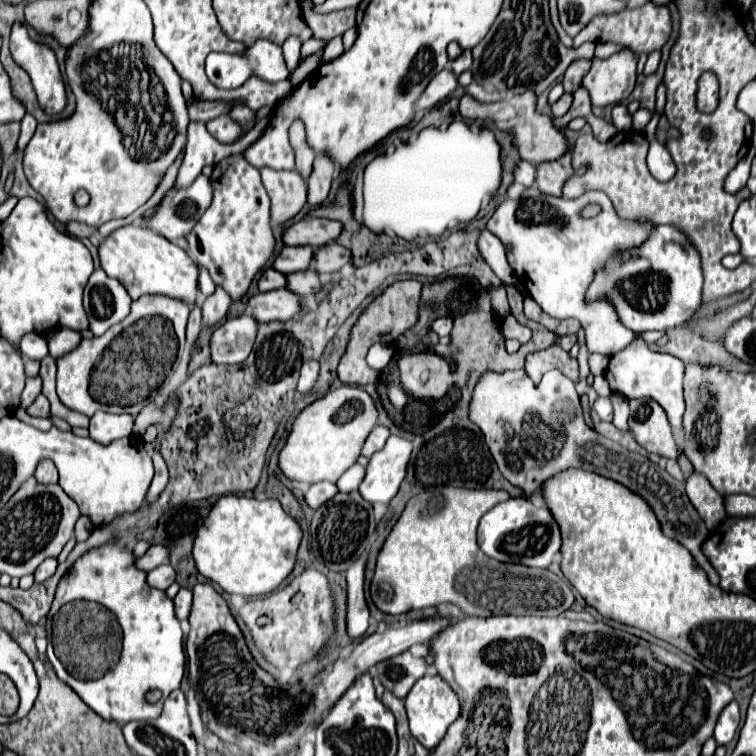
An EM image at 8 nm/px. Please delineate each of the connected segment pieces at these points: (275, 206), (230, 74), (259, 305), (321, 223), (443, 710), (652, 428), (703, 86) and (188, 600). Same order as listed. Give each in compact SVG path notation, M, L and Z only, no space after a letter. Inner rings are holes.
M260 168L264 188L272 200L272 220L284 224L294 218L306 204L306 180L296 172L278 172Z
M260 40L254 46L246 48L244 54L224 54L224 52L208 54L208 78L214 82L216 88L226 88L226 90L240 88L252 76L256 76L264 82L270 82L270 84L286 80L290 76L280 46L276 46L270 40Z
M284 288L258 292L248 300L248 312L260 324L272 320L290 320L300 312L300 298Z
M302 218L284 230L282 242L284 246L326 246L338 238L342 224L326 218Z
M426 674L424 678L420 678L412 686L408 696L404 698L404 708L406 708L408 726L410 726L412 736L418 738L418 742L422 746L426 746L428 750L438 746L438 742L446 734L446 728L460 716L460 702L458 702L456 694L452 692L452 688L438 674L434 674L434 676Z
M630 400L630 432L634 440L652 454L674 458L678 456L678 446L672 436L672 428L664 410L654 400Z
M712 72L702 74L698 82L698 110L712 112L718 106L718 80Z
M180 588L180 592L174 598L176 604L176 618L182 624L184 634L188 632L188 612L190 612L190 604L192 604L192 592L186 588Z

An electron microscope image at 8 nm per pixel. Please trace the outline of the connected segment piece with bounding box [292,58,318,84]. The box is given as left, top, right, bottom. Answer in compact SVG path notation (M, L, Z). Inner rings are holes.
M308 58L308 60L292 74L292 84L300 84L310 72L314 72L316 66L318 66L318 58Z

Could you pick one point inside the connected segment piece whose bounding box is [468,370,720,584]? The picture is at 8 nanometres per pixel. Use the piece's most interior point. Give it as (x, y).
(539, 429)

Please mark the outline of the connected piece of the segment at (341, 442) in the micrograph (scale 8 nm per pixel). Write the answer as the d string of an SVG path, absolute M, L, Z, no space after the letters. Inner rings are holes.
M340 386L328 392L326 396L314 400L296 416L288 432L286 444L278 454L278 468L288 480L298 480L306 484L322 480L336 482L344 474L344 470L348 470L356 462L356 458L360 456L360 448L366 436L376 426L376 422L378 410L372 398L356 386ZM344 404L350 404L350 408L354 408L354 416L344 424L336 424L334 418L338 416L338 410L342 410Z

